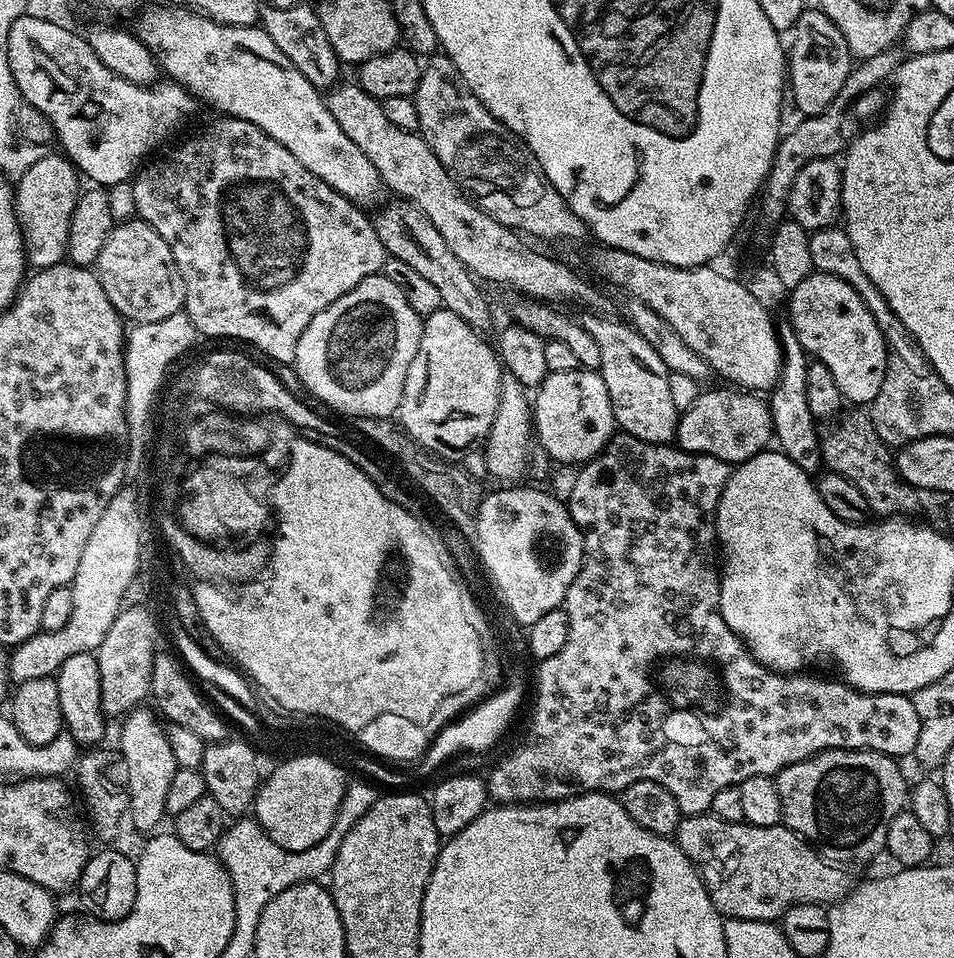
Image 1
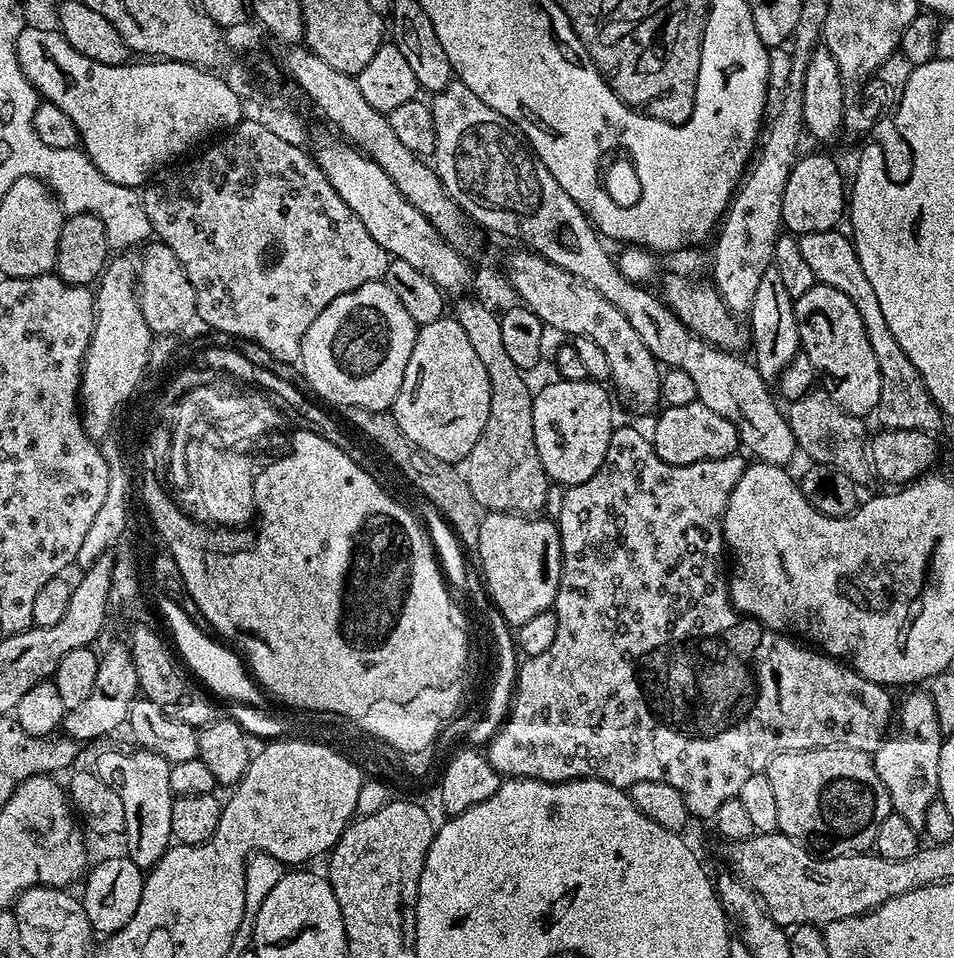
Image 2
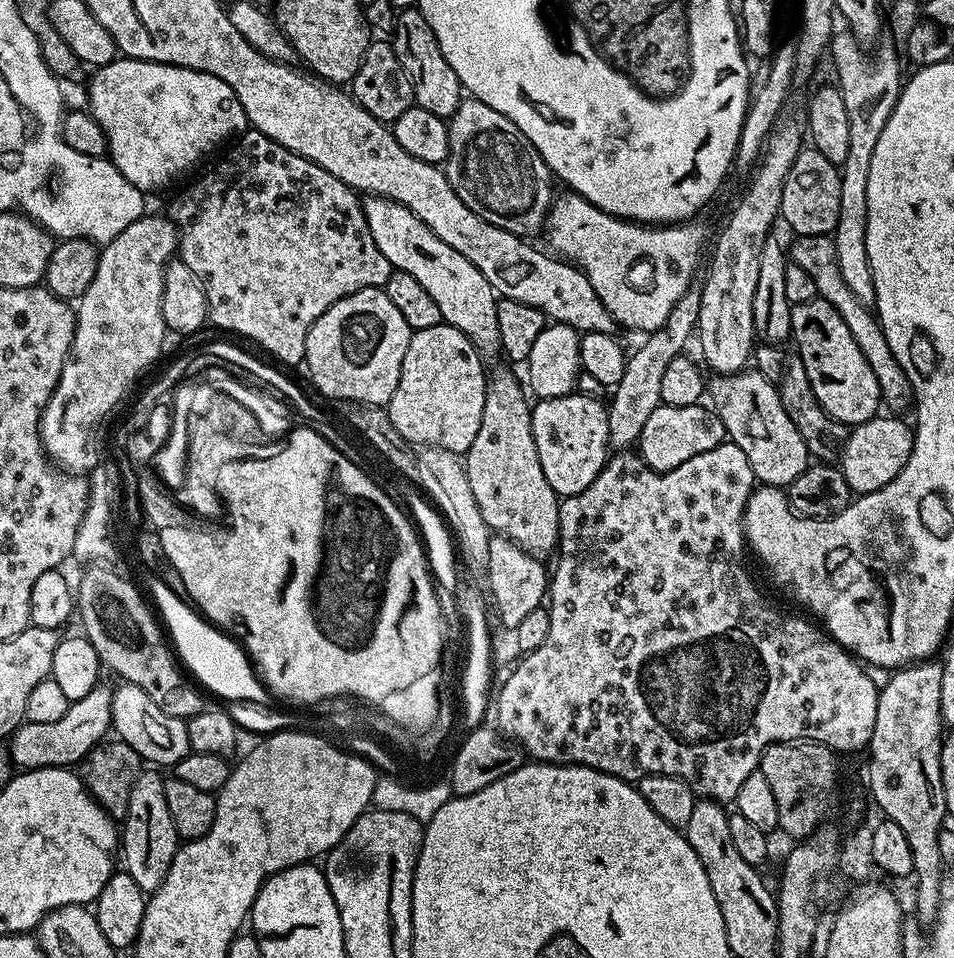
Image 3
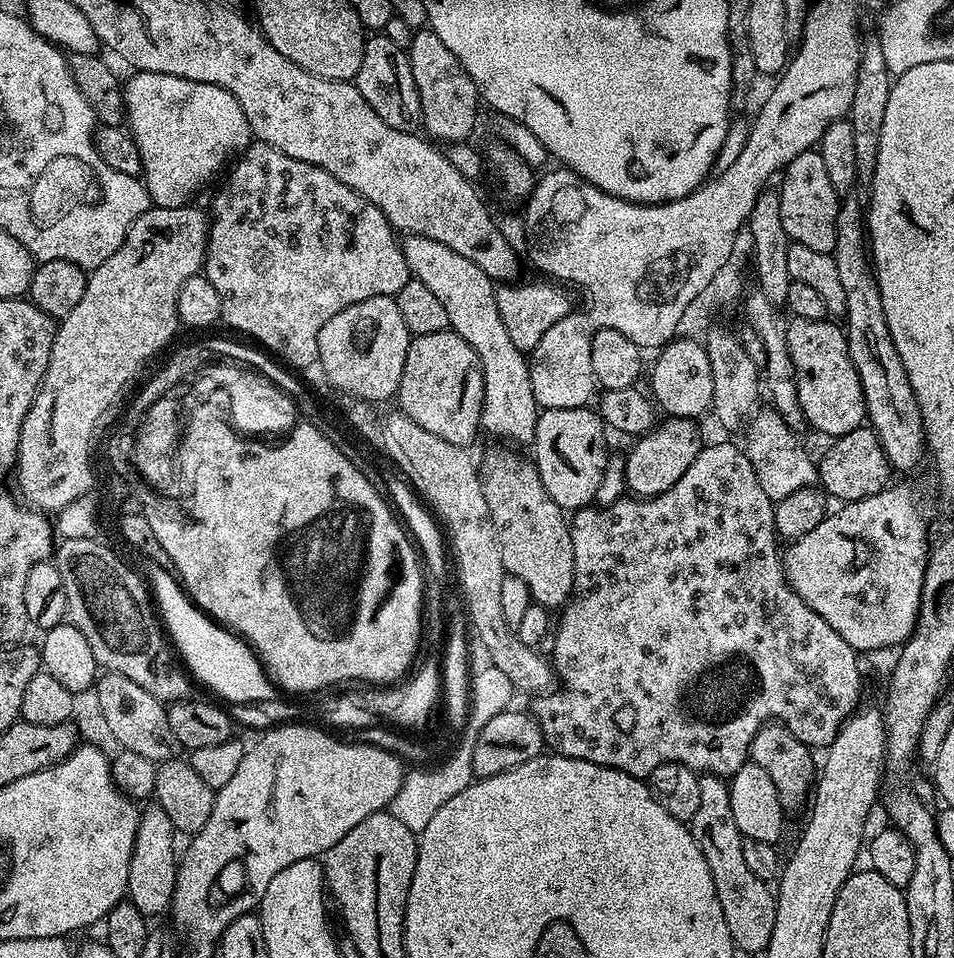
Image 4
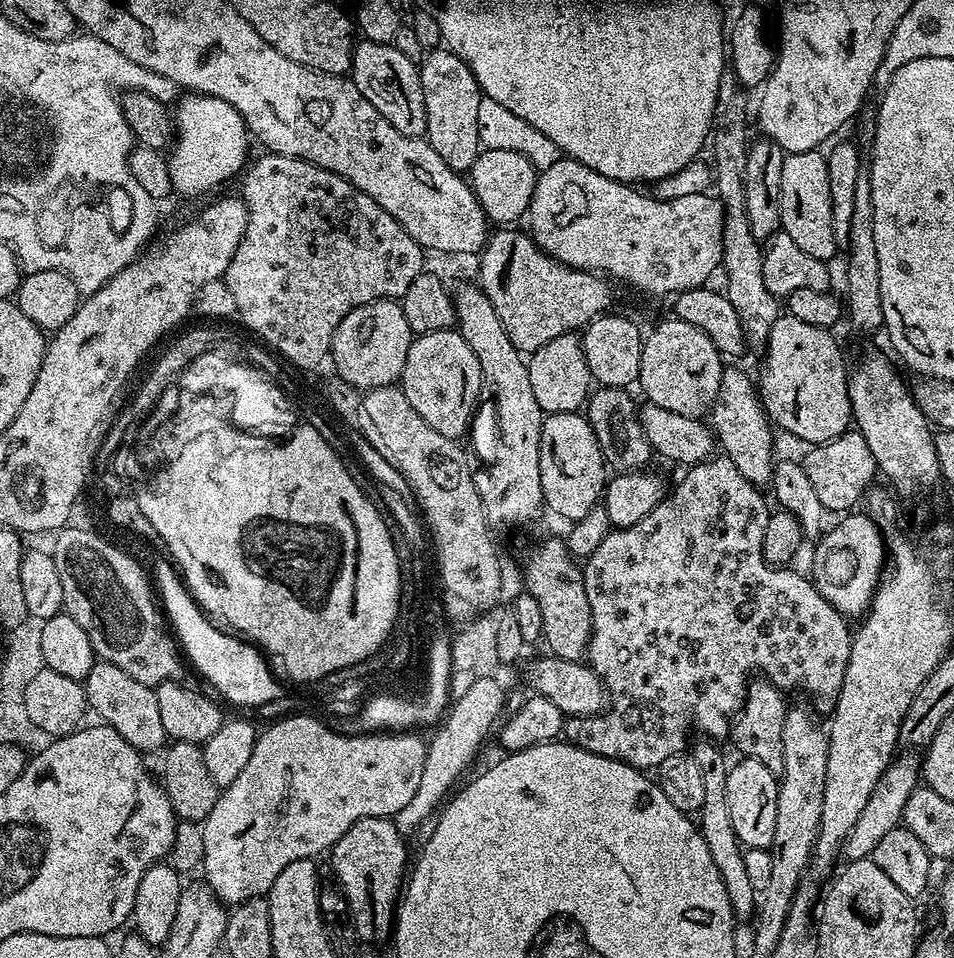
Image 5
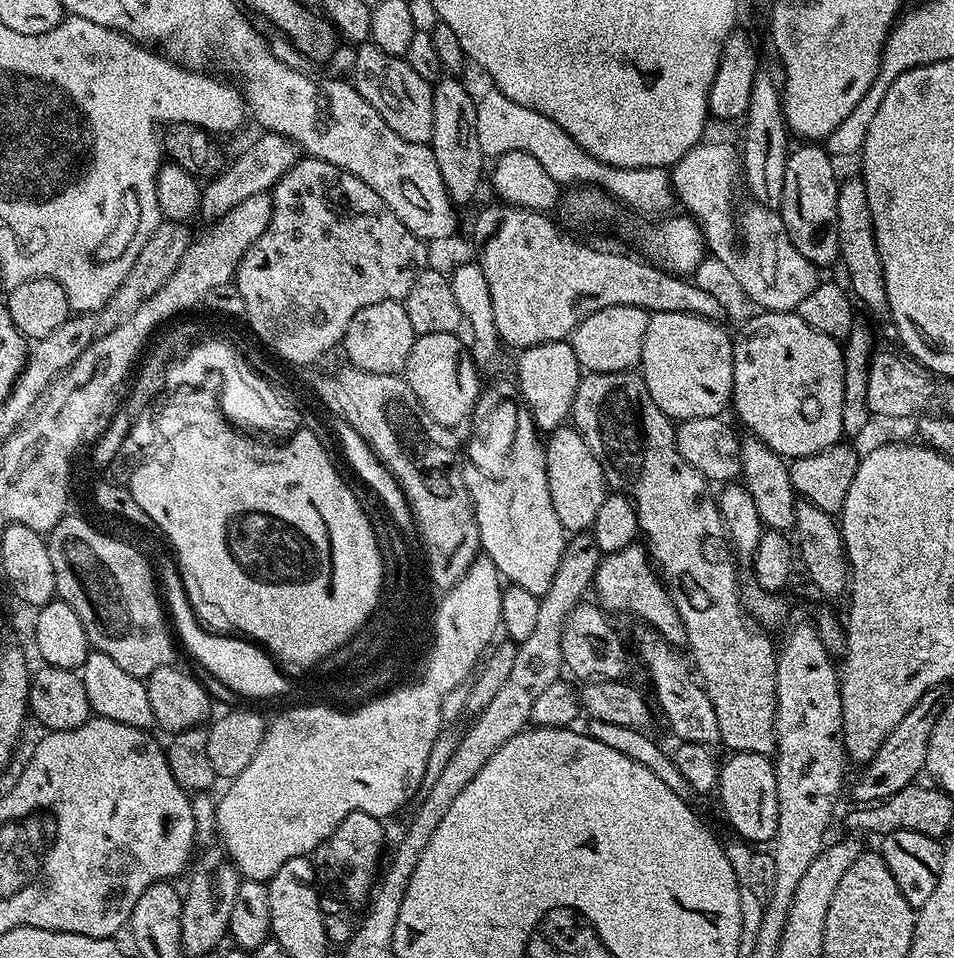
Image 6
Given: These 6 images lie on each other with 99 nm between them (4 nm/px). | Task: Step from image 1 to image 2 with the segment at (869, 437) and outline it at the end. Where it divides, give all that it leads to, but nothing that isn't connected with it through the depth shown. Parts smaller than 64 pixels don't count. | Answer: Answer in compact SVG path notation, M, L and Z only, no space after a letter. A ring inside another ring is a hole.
M815 387L807 392L802 398L793 401L786 410L788 424L791 426L791 432L795 436L797 447L808 456L811 463L828 465L831 468L842 470L857 484L863 484L868 476L871 477L872 471L868 459L868 440L866 434L867 424L861 417L850 415L849 412L842 410L829 397L823 387Z

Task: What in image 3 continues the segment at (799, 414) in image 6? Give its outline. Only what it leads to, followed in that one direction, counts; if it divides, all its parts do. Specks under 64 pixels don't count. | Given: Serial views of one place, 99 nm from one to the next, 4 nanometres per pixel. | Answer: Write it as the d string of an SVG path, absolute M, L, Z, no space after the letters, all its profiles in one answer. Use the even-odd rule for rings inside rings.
M817 298L793 304L790 340L796 343L795 355L800 356L813 396L827 416L839 424L855 426L878 415L882 408L878 378L874 378L870 362L866 362L862 350L858 350L850 326L846 326L842 314L838 314L830 302Z

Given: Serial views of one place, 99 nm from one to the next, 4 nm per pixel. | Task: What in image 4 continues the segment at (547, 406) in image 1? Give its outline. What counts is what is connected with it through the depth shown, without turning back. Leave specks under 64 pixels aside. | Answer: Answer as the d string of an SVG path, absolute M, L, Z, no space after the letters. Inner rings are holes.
M588 406L566 410L546 408L537 415L534 463L542 478L542 486L546 486L546 494L550 494L560 508L575 510L593 503L610 455L604 432L604 421Z

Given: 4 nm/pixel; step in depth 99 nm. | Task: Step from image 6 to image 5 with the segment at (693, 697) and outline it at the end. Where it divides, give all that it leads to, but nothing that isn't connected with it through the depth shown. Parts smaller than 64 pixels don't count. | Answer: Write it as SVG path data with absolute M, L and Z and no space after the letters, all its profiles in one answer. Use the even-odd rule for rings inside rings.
M700 738L695 744L696 741L691 745L690 754L694 762L698 762L698 770L702 770L706 793L698 813L698 827L710 850L710 856L714 858L714 864L718 866L718 872L722 874L722 882L726 882L726 894L730 894L732 914L737 921L744 922L747 921L744 919L747 916L749 919L758 907L758 893L754 886L750 886L750 877L746 874L744 848L734 834L734 826L730 826L730 806L726 803L726 778L730 760L720 753L720 748L716 745L719 743L711 739Z

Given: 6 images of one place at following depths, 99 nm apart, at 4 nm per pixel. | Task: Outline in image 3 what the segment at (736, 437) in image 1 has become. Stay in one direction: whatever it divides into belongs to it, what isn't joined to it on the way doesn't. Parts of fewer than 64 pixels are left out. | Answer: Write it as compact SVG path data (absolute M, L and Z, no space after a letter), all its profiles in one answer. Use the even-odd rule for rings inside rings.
M703 403L690 406L660 405L650 414L642 428L638 441L638 455L645 466L654 472L669 472L682 462L690 462L694 454L702 454L706 450L714 450L714 446L725 443L724 424L711 407Z

